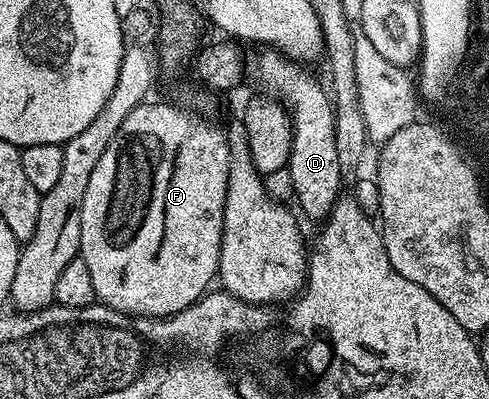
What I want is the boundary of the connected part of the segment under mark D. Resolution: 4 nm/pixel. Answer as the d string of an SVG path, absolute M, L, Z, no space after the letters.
M271 48L259 50L256 57L256 77L267 96L277 100L292 119L292 150L288 160L290 179L294 179L294 201L300 204L299 212L320 223L337 203L342 182L338 154L335 146L335 115L333 102L325 86L319 85L301 62Z

